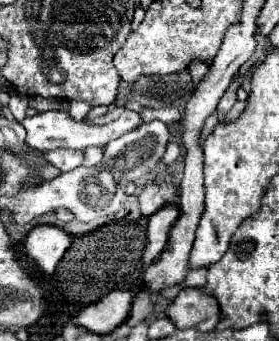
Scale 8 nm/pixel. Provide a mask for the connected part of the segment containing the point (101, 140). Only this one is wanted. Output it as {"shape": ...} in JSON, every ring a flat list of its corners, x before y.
{"shape":[[125,109,125,113,107,123,107,125,89,125,89,123,83,123,83,121,73,121,73,117,69,117,67,113,63,111,45,111,45,113,37,113,35,117,25,117,23,119,23,127,27,131,27,145,33,147,35,151,51,151,51,149,57,149,57,147,69,147,69,149,85,149,85,147,105,147,109,141,129,133,131,129,139,127,141,125,141,117,131,111,131,109]]}

